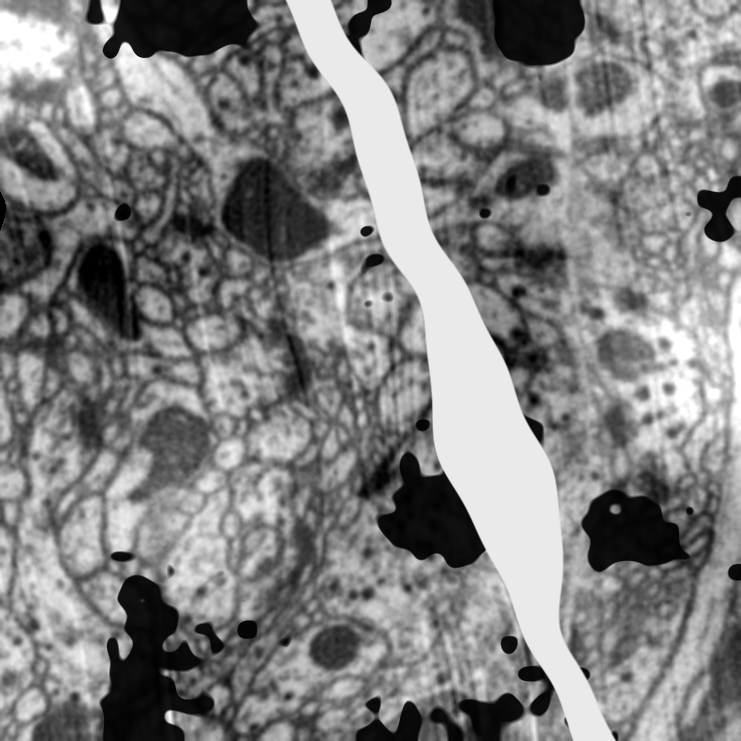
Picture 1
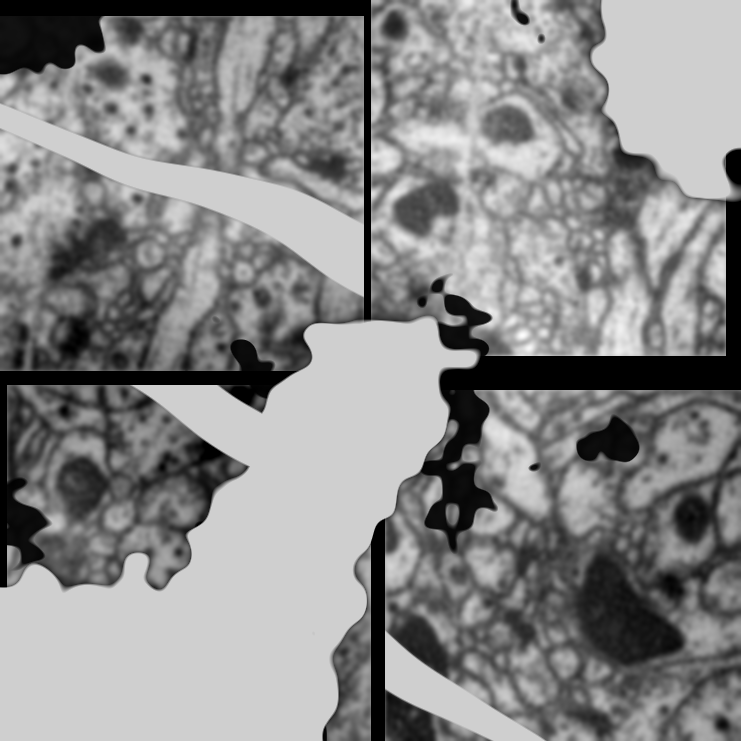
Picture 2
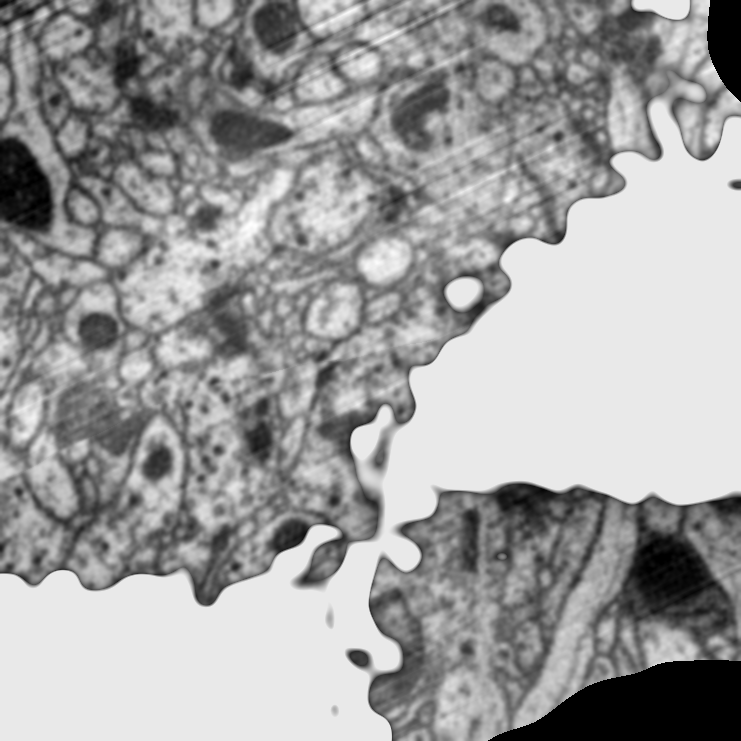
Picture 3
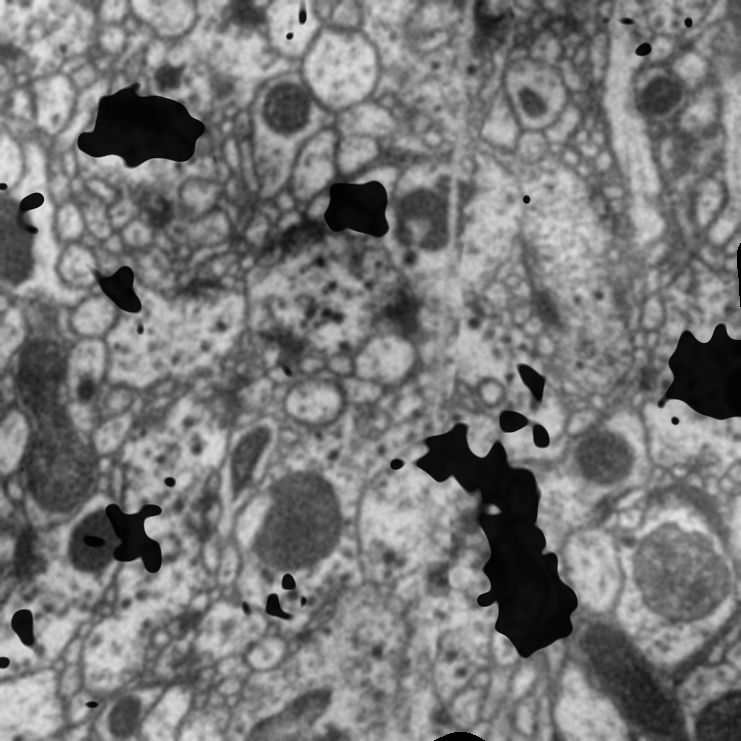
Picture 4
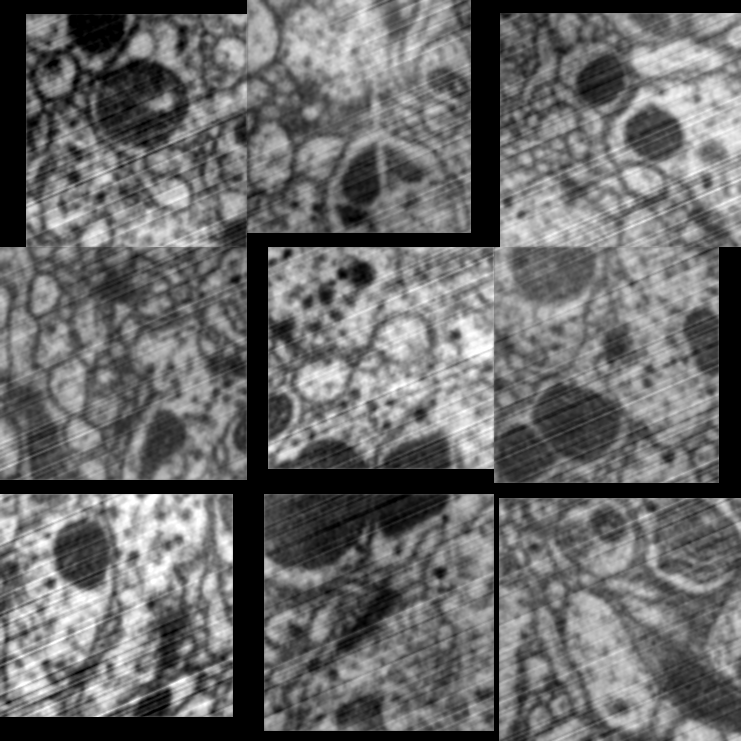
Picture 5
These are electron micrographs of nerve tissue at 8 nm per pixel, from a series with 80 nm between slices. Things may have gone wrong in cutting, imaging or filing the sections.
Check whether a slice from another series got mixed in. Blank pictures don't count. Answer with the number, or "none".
none

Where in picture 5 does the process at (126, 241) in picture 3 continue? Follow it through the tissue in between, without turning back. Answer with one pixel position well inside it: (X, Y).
(57, 340)

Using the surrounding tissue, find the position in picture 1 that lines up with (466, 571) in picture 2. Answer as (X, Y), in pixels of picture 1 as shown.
(130, 185)

